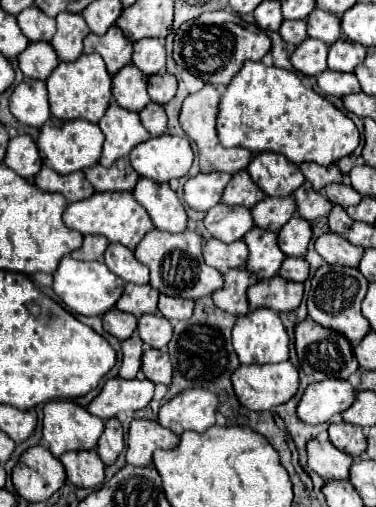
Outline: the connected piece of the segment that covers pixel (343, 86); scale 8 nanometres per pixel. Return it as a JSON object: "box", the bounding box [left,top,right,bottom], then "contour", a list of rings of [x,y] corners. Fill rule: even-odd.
{"box":[318,69,360,97],"contour":[[[326,69],[318,77],[318,87],[324,93],[336,95],[336,97],[344,97],[348,93],[358,93],[360,91],[360,83],[358,83],[354,73],[338,73],[338,71],[332,71],[332,69]]]}

